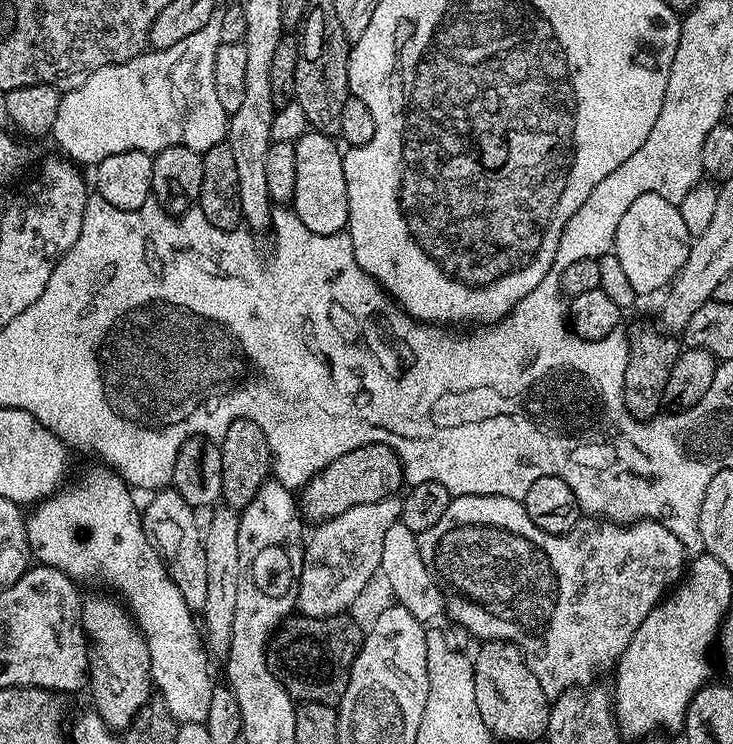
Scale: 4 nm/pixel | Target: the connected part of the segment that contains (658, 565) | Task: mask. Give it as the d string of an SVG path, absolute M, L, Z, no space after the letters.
M453 496L450 506L446 506L446 514L442 514L442 518L438 518L438 522L430 526L430 530L419 533L419 543L423 562L444 593L447 615L452 615L453 622L461 624L470 635L477 636L477 641L508 640L518 645L530 670L534 670L534 678L542 682L542 690L550 698L561 696L572 688L591 685L599 677L596 676L599 672L604 672L607 668L609 671L616 661L622 658L626 646L630 646L630 638L634 638L638 626L646 622L646 614L650 614L650 610L654 610L656 605L663 601L669 591L680 583L686 572L686 545L674 534L670 534L670 530L666 530L666 526L662 526L657 520L617 524L615 520L581 518L569 532L550 534L530 522L530 514L526 514L521 501L501 496Z

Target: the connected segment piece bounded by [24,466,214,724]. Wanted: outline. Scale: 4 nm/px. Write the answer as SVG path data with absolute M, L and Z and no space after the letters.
M99 466L84 472L76 481L65 483L63 487L41 500L27 513L24 529L28 535L28 546L33 557L36 556L45 568L62 570L71 580L83 582L93 580L96 584L105 584L117 592L137 628L144 635L146 646L150 650L152 683L159 699L166 702L170 714L178 722L202 724L210 710L210 694L214 687L212 676L208 673L209 653L202 639L194 610L182 598L178 588L170 578L164 560L156 552L155 546L146 538L141 509L132 501L133 489L125 484L111 467Z

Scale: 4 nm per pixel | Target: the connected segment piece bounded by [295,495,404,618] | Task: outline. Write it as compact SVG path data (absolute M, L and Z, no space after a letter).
M399 495L387 496L378 502L369 504L354 504L346 514L338 514L329 520L319 521L316 528L311 529L304 545L304 565L297 580L298 594L296 595L295 611L310 618L326 618L338 616L349 611L348 607L368 588L368 583L378 576L382 562L382 542L385 541L386 530L400 523L403 499Z

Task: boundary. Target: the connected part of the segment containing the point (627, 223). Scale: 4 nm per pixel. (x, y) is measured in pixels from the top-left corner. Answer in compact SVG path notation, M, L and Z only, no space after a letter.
M651 192L642 194L642 198L634 198L634 202L630 202L630 210L622 214L622 222L618 222L616 231L614 255L618 262L622 262L626 279L637 294L663 293L682 270L693 239L686 230L686 222L682 222L679 207L671 204L665 196Z

